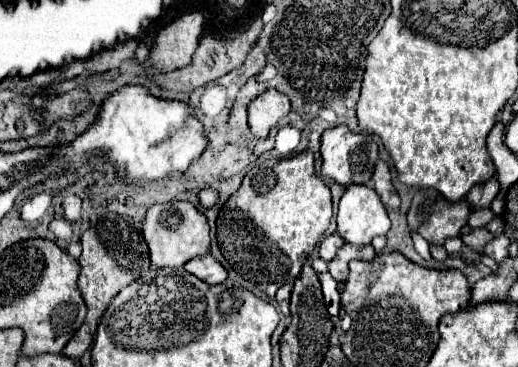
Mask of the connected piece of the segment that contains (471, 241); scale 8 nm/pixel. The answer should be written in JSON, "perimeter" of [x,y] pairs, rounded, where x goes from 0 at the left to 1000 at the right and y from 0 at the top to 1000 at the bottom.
{"perimeter":[[[915,621],[915,627],[907,627],[907,638],[896,638],[896,643],[892,643],[892,659],[896,659],[900,670],[915,676],[919,687],[931,687],[934,665],[946,659],[950,649],[954,649],[954,638],[942,632],[938,621]]]}

